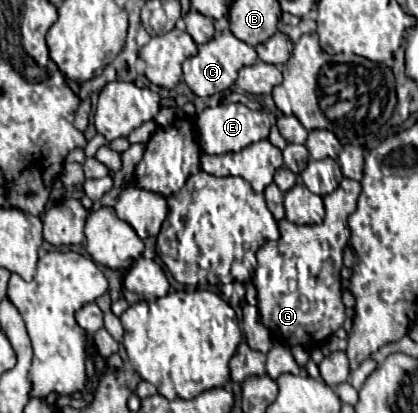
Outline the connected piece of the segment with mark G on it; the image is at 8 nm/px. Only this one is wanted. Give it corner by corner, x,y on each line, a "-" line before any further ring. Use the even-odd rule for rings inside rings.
343,179
333,193
323,197
327,211
323,223
295,225
281,219
277,221
281,237
261,245
257,251
253,285
257,289
259,321
289,347
317,347
345,321
345,305
341,301
341,269
343,251
351,235
347,217
357,209
359,193
359,181

